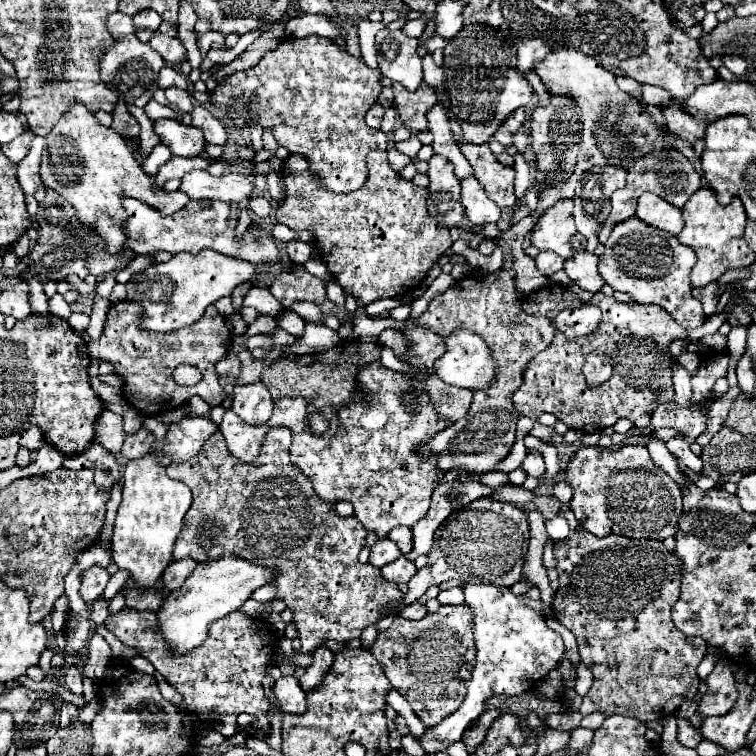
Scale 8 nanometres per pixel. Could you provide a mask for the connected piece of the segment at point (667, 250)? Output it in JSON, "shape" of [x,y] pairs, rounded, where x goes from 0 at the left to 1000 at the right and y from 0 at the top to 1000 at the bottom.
{"shape":[[[837,286],[835,291],[824,291],[824,296],[811,299],[800,320],[800,333],[792,339],[792,362],[811,384],[832,389],[837,399],[872,402],[898,431],[911,437],[930,431],[933,426],[927,399],[914,389],[917,376],[911,365],[919,344],[917,328],[901,323],[896,312],[888,312],[872,302],[861,302]]]}

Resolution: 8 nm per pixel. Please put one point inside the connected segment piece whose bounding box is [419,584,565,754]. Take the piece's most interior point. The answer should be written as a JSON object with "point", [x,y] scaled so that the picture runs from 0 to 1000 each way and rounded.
{"point":[681,857]}

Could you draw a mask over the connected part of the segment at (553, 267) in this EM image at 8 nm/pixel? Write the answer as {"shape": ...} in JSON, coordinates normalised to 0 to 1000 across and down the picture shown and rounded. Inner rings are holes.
{"shape":[[[713,333],[713,339],[708,341],[708,349],[710,349],[710,354],[721,362],[721,365],[729,365],[729,362],[734,362],[737,357],[742,357],[745,354],[745,341],[742,339],[737,339],[734,333]]]}

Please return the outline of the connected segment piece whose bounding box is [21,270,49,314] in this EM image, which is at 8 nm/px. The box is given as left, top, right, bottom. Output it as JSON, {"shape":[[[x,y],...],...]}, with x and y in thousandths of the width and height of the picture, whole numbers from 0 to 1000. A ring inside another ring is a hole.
{"shape":[[[36,357],[28,362],[41,376],[41,407],[44,415],[65,415],[65,394],[57,386],[57,378],[49,368],[44,368]]]}

